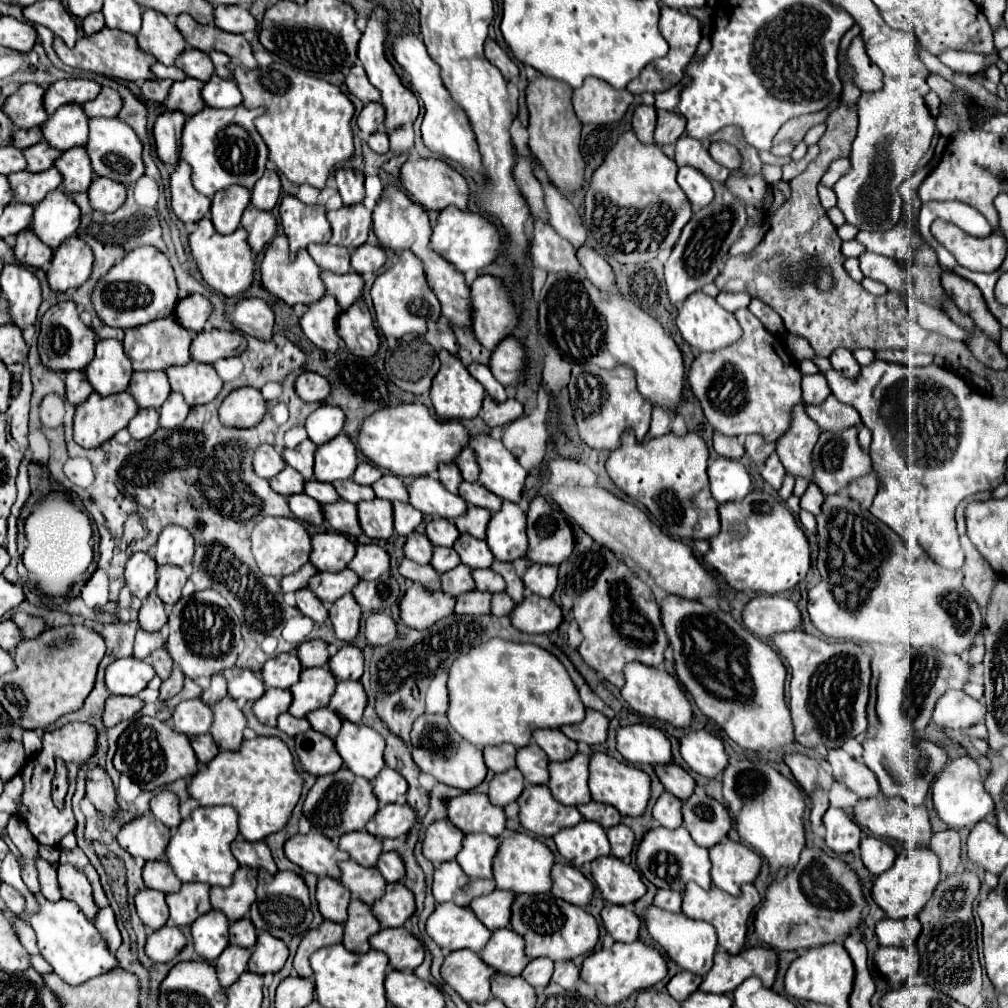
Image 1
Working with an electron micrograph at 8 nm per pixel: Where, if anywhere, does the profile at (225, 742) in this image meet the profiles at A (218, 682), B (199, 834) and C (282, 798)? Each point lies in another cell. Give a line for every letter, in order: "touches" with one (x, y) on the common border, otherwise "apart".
A: touches (218, 701)
B: apart
C: touches (232, 750)

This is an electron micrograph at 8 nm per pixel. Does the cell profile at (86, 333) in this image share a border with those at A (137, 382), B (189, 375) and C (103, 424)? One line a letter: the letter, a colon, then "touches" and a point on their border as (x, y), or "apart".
A: apart
B: apart
C: apart

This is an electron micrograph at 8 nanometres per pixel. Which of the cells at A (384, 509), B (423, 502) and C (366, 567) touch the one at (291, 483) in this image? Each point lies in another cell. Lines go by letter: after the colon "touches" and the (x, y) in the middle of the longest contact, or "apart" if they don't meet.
A: apart
B: apart
C: apart

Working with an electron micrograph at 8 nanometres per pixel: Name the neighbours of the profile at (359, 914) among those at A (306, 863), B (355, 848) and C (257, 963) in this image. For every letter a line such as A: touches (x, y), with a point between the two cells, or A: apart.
A: apart
B: apart
C: apart

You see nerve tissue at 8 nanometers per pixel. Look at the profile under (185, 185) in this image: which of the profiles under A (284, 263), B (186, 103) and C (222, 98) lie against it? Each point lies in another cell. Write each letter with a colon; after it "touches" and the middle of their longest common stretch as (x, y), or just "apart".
A: apart
B: apart
C: apart

